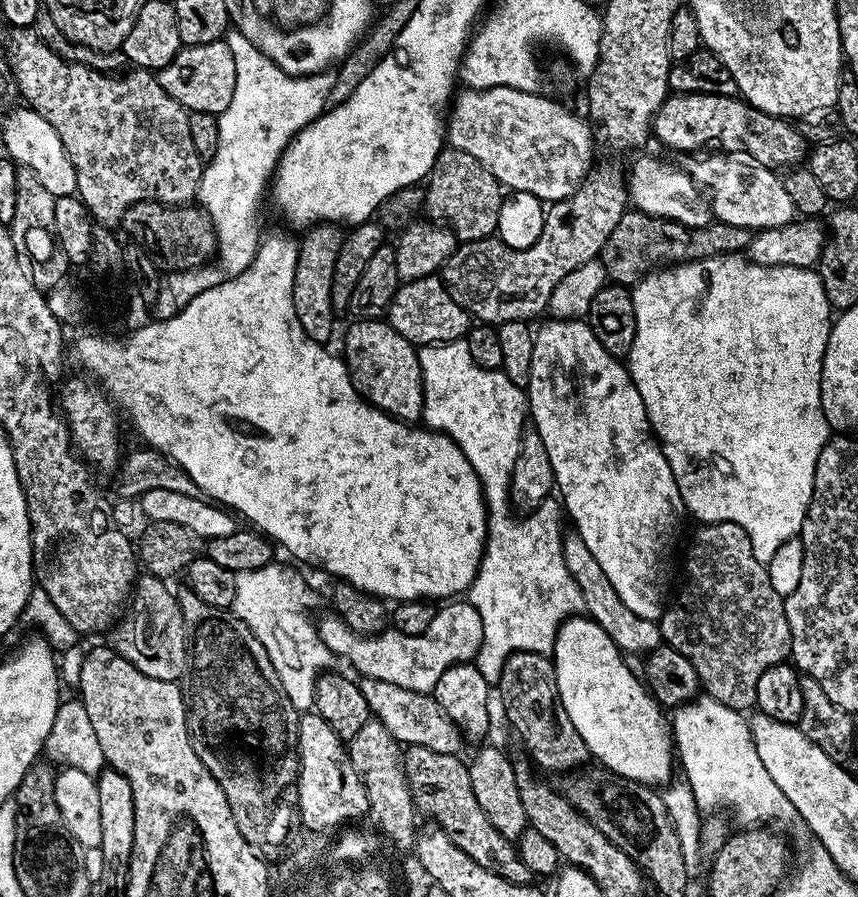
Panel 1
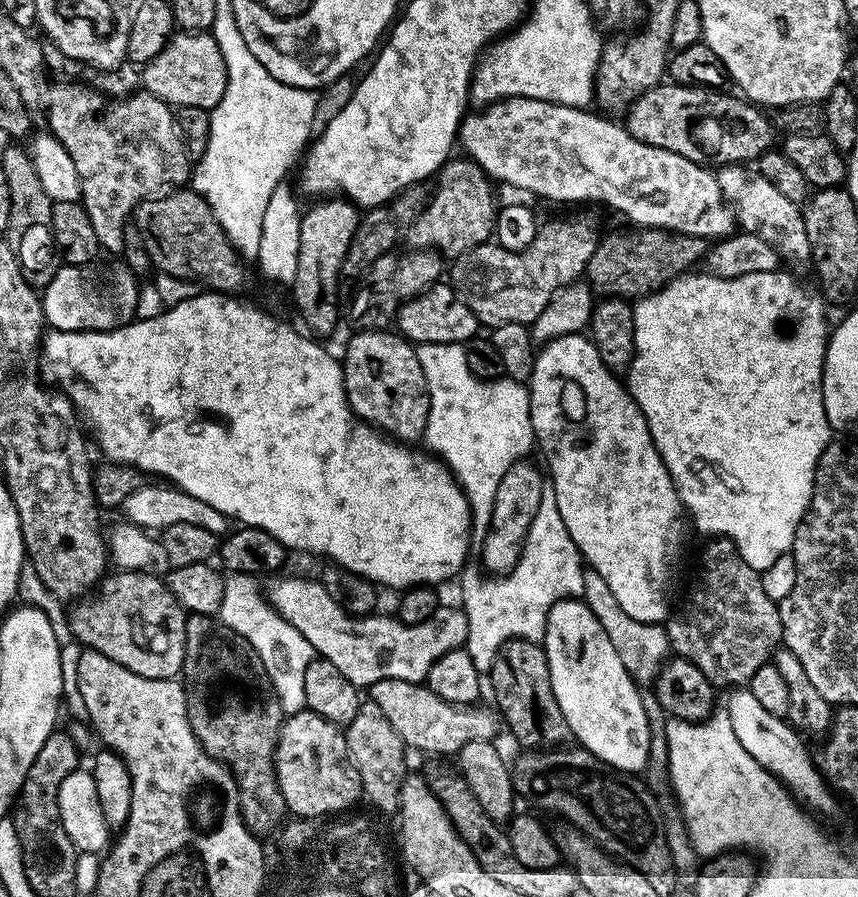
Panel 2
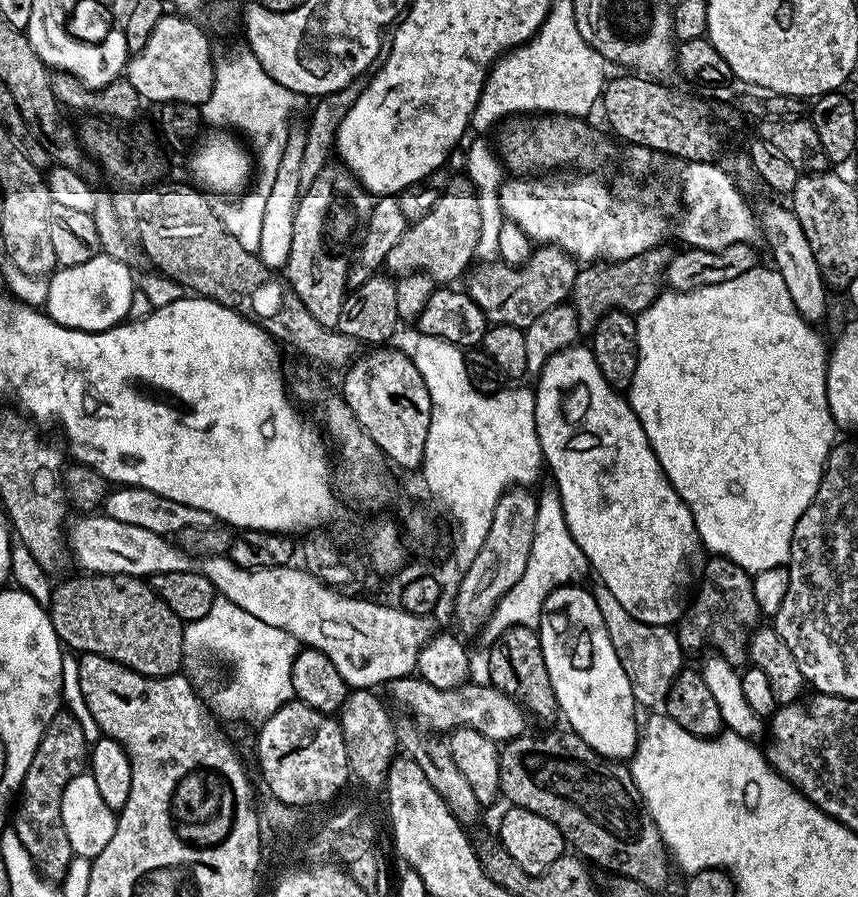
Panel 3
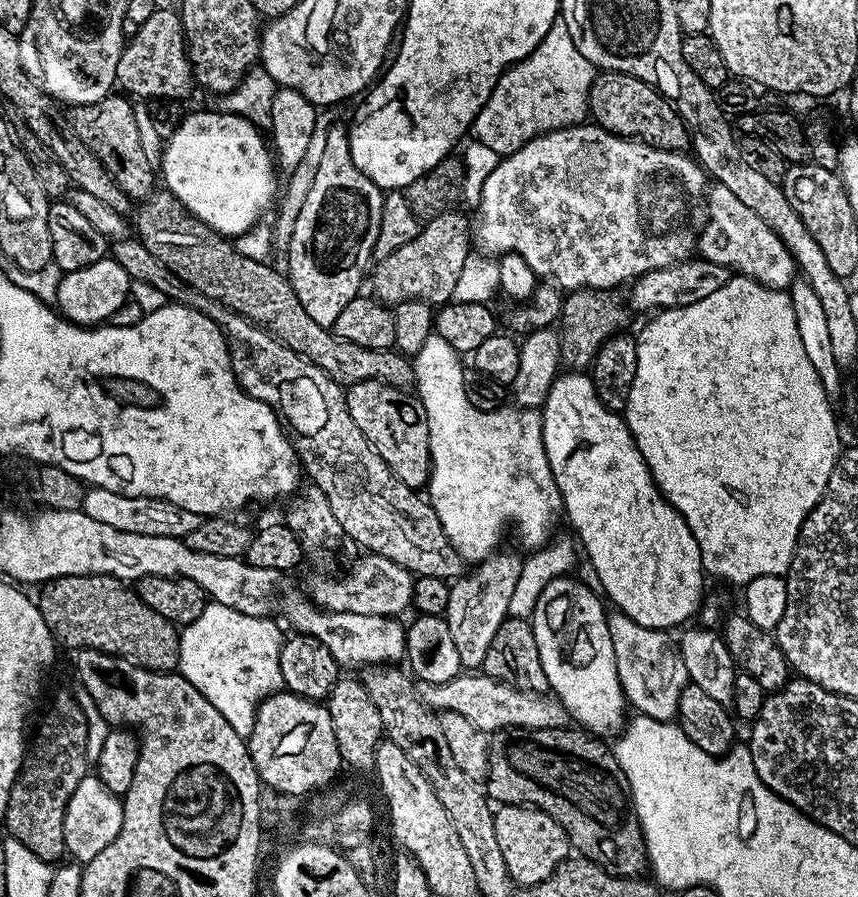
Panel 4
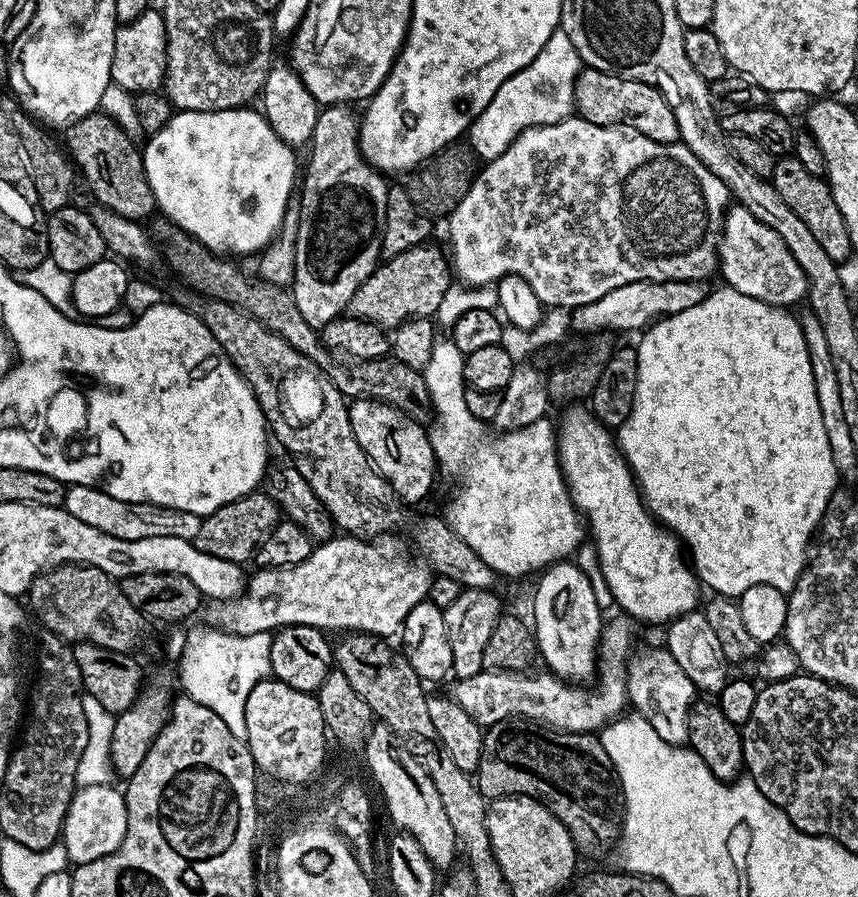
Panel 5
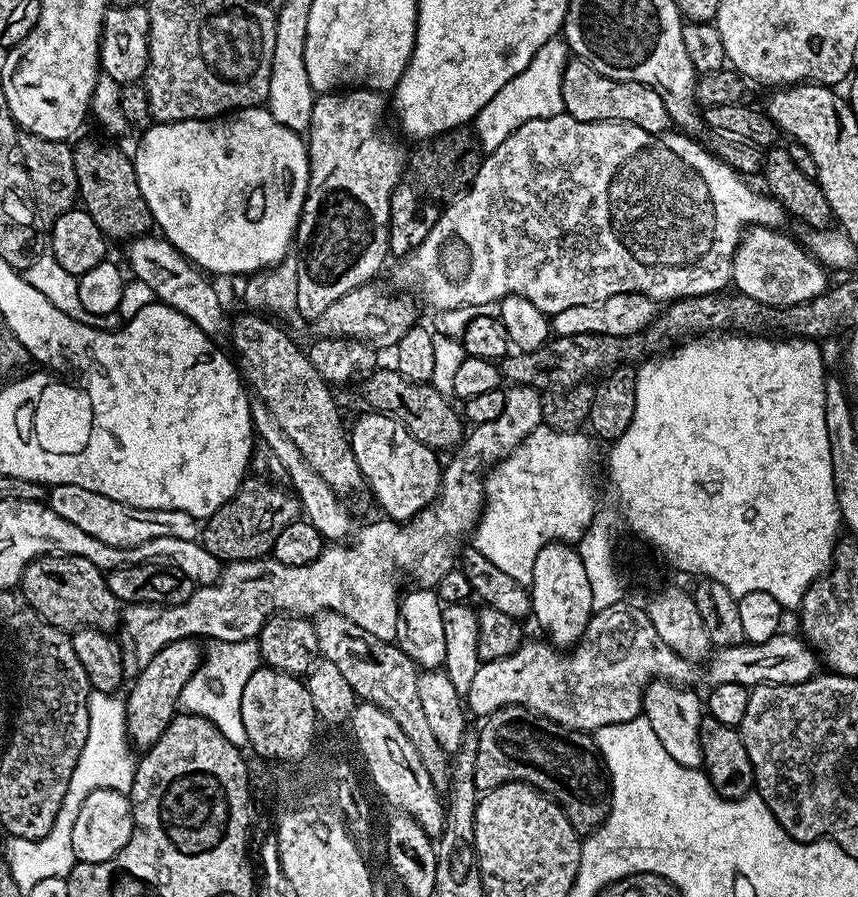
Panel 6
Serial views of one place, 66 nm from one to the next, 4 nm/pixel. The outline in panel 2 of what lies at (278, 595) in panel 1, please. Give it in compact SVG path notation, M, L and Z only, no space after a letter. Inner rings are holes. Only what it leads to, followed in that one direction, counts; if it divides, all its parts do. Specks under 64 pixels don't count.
M232 574L225 579L224 597L218 613L219 623L225 628L244 637L248 645L258 654L260 665L264 668L267 683L272 684L276 691L276 700L279 711L284 714L305 711L306 690L302 690L302 682L305 678L306 666L314 659L314 653L310 642L290 622L276 613L276 609L268 603L263 595L256 593L257 581L250 576Z

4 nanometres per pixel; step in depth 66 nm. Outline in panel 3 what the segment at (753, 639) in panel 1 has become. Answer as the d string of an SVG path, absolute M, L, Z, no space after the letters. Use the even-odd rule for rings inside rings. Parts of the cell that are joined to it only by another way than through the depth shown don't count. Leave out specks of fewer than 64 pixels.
M712 558L712 561L706 564L703 565L704 573L703 568L699 573L698 583L695 585L696 597L693 598L692 605L683 609L675 625L676 637L680 640L680 647L685 650L712 647L708 649L724 656L729 663L735 666L743 665L749 639L762 620L762 613L752 589L753 577L743 572L738 565L723 558Z

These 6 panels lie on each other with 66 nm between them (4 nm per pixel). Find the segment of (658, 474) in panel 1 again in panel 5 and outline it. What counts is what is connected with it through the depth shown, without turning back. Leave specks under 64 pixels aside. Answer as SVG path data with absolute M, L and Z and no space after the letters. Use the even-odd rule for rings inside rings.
M580 406L569 407L572 409L565 414L562 424L558 426L557 456L564 480L568 484L568 493L572 496L572 503L586 521L591 543L595 547L596 557L600 559L600 569L606 578L615 607L638 622L645 620L648 624L661 626L683 616L685 612L697 611L701 603L702 585L693 565L682 551L681 541L676 533L664 527L649 512L644 504L644 497L640 495L640 489L636 487L632 468L620 451L613 433L593 416L587 407L576 407Z

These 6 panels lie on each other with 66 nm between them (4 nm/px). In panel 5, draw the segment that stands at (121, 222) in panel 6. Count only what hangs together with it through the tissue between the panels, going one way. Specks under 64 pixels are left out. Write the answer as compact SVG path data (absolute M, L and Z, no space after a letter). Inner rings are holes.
M95 112L69 125L64 134L67 153L81 177L83 174L99 207L109 208L114 214L137 222L147 221L147 216L157 211L156 199L145 178L143 153L114 119Z

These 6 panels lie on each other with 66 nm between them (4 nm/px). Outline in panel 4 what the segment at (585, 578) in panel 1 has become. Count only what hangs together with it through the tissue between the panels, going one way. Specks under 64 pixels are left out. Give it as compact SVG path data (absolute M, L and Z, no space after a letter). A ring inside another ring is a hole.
M619 610L608 612L608 629L614 646L616 676L624 688L625 701L631 707L633 704L639 715L665 722L675 721L678 698L682 698L682 690L690 683L677 641L671 640L667 631L638 626L634 618Z

